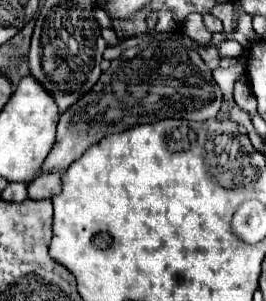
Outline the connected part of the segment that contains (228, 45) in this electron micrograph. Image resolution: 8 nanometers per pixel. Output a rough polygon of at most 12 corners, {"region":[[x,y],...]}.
{"region":[[235,39],[219,45],[221,57],[241,57],[243,47]]}

